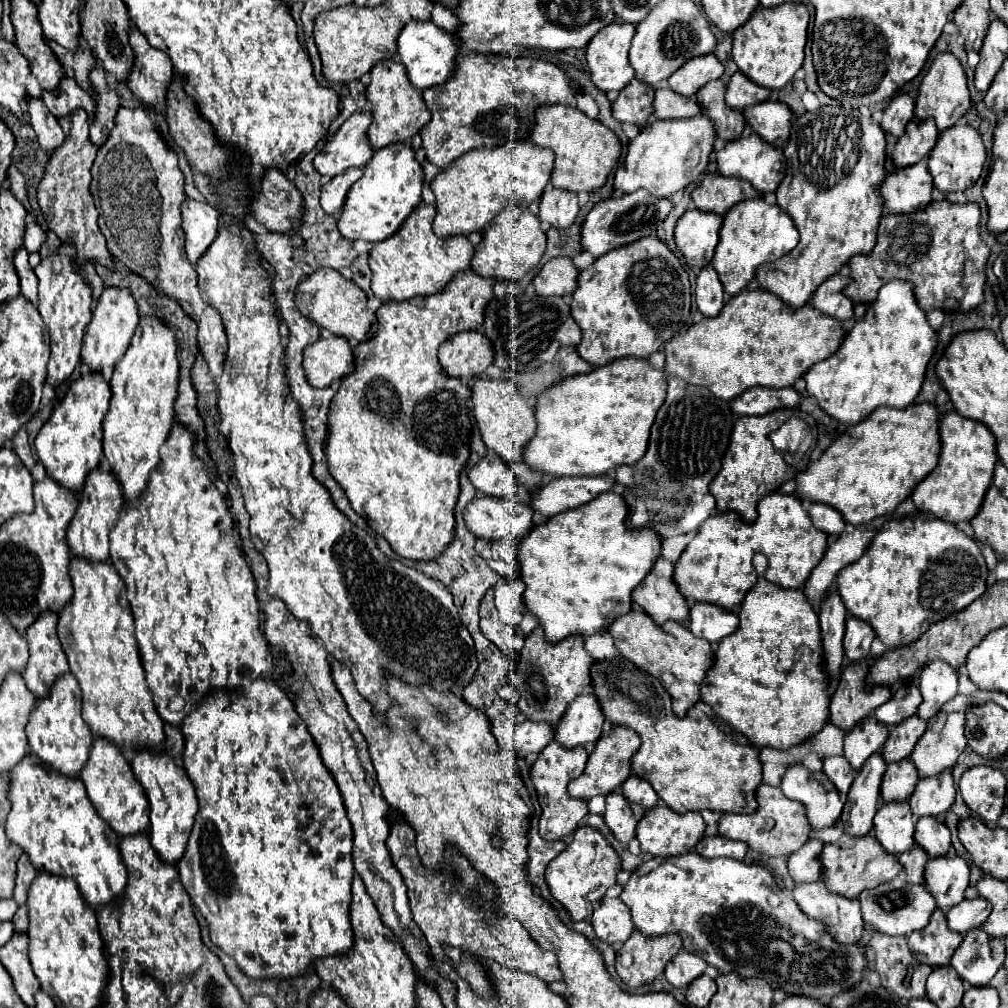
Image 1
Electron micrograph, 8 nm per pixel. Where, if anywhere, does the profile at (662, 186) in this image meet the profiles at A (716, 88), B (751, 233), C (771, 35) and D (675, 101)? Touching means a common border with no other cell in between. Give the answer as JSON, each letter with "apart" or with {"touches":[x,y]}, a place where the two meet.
{"A":{"touches":[712,122]},"B":"apart","C":"apart","D":{"touches":[677,118]}}

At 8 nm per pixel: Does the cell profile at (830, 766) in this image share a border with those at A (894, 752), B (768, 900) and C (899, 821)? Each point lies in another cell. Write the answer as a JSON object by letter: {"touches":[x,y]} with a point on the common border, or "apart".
{"A":"apart","B":"apart","C":"apart"}

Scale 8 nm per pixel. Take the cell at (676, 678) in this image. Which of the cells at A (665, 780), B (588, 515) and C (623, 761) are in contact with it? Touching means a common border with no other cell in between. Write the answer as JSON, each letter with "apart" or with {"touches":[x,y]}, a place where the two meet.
{"A":{"touches":[661,685]},"B":{"touches":[619,616]},"C":"apart"}

